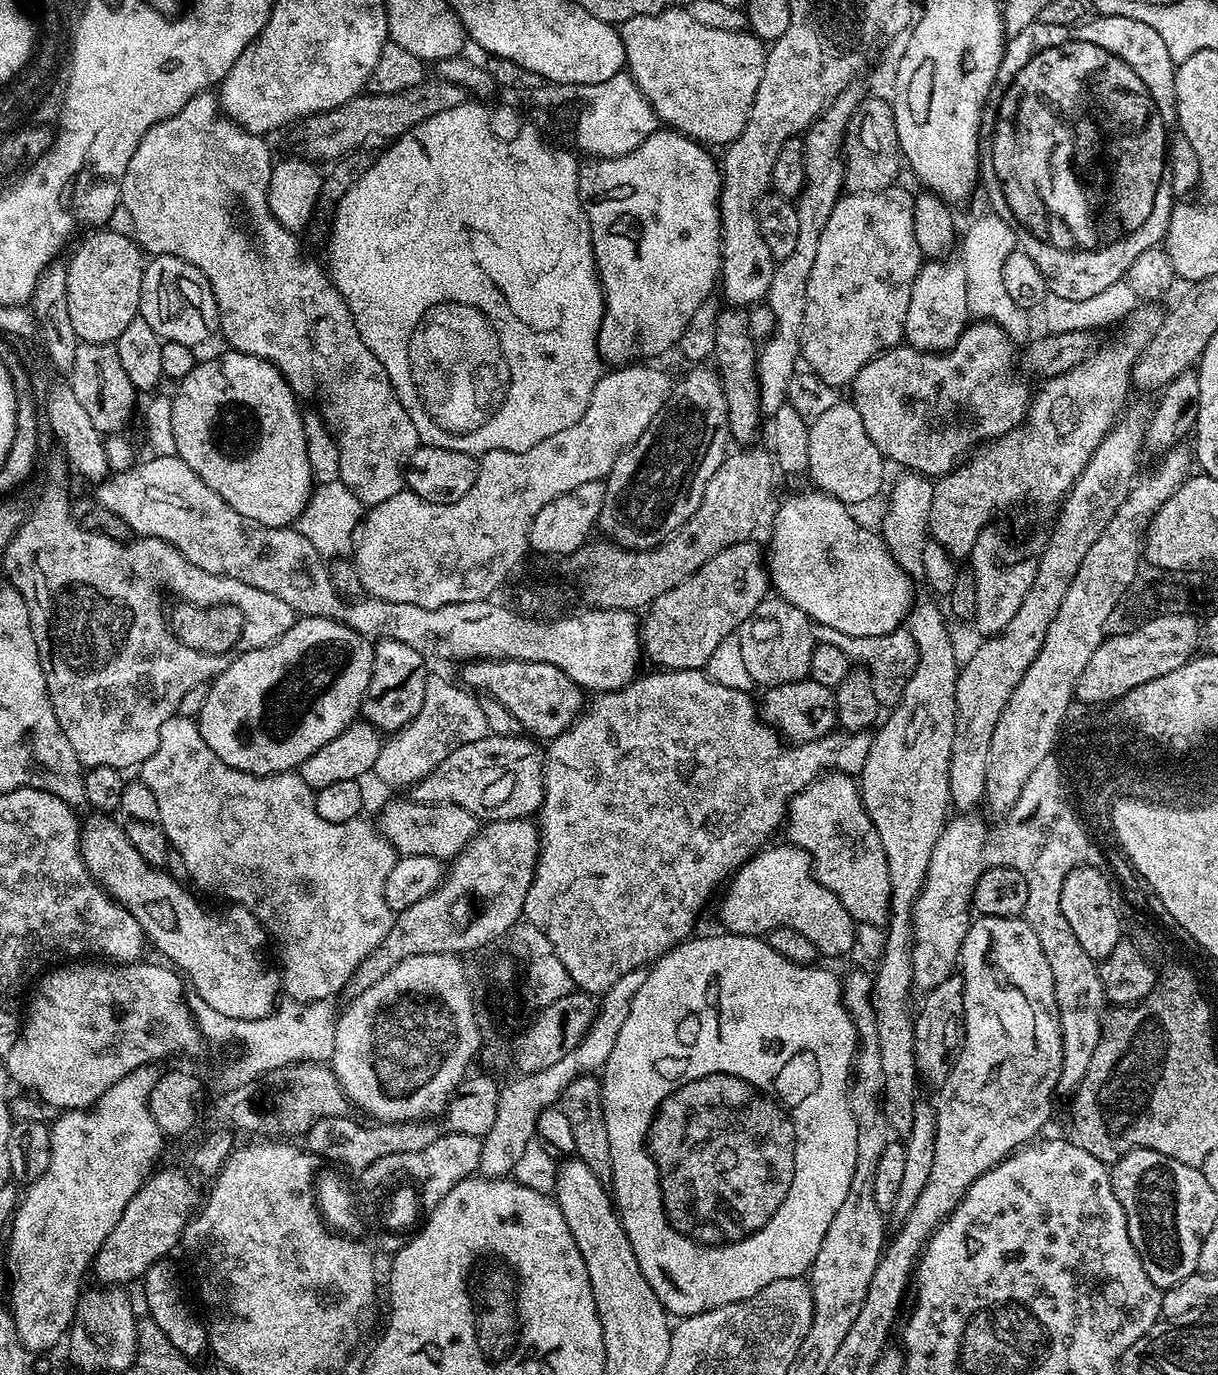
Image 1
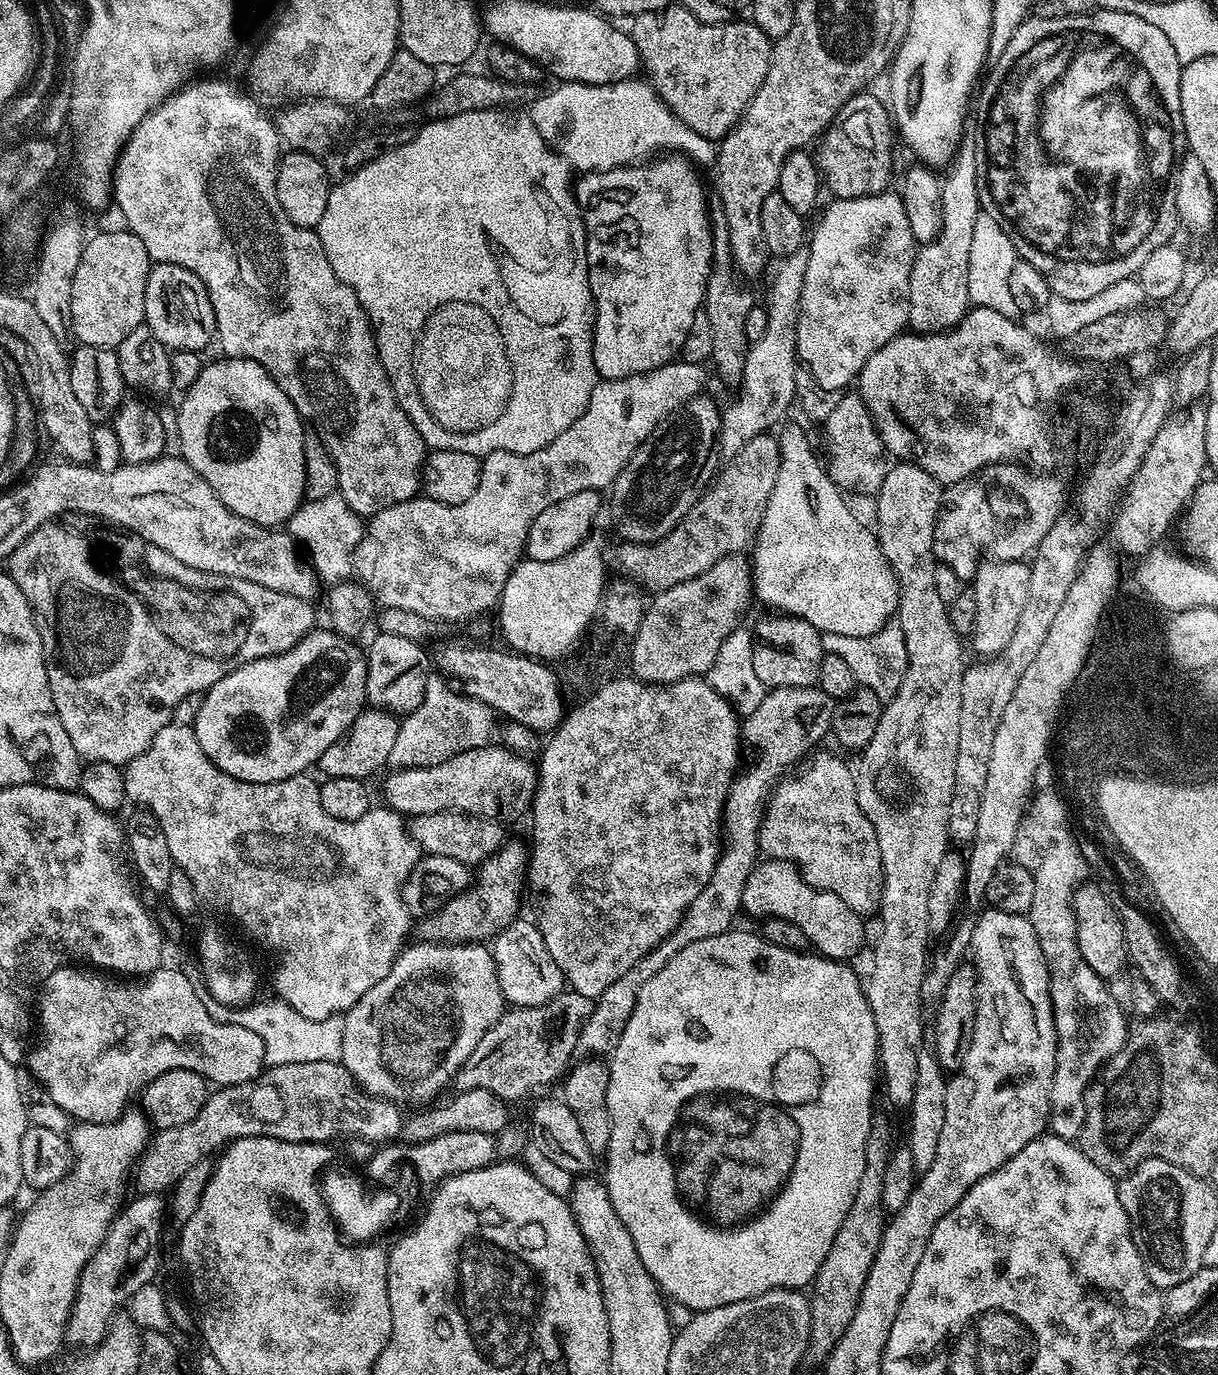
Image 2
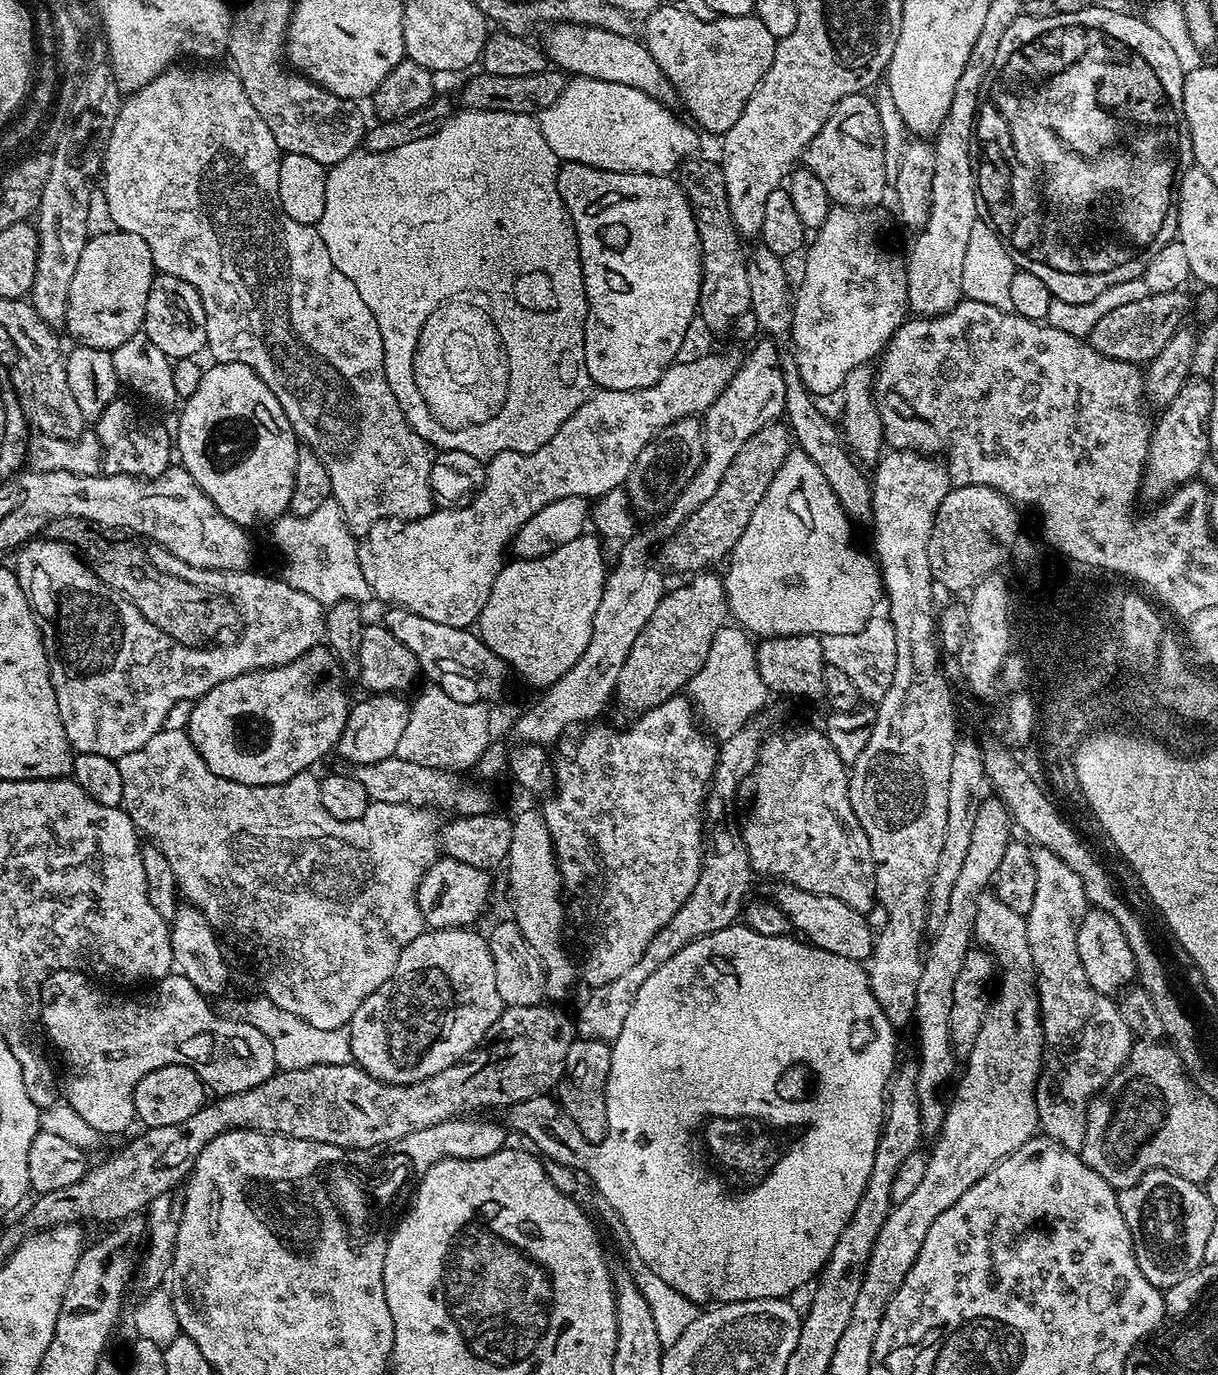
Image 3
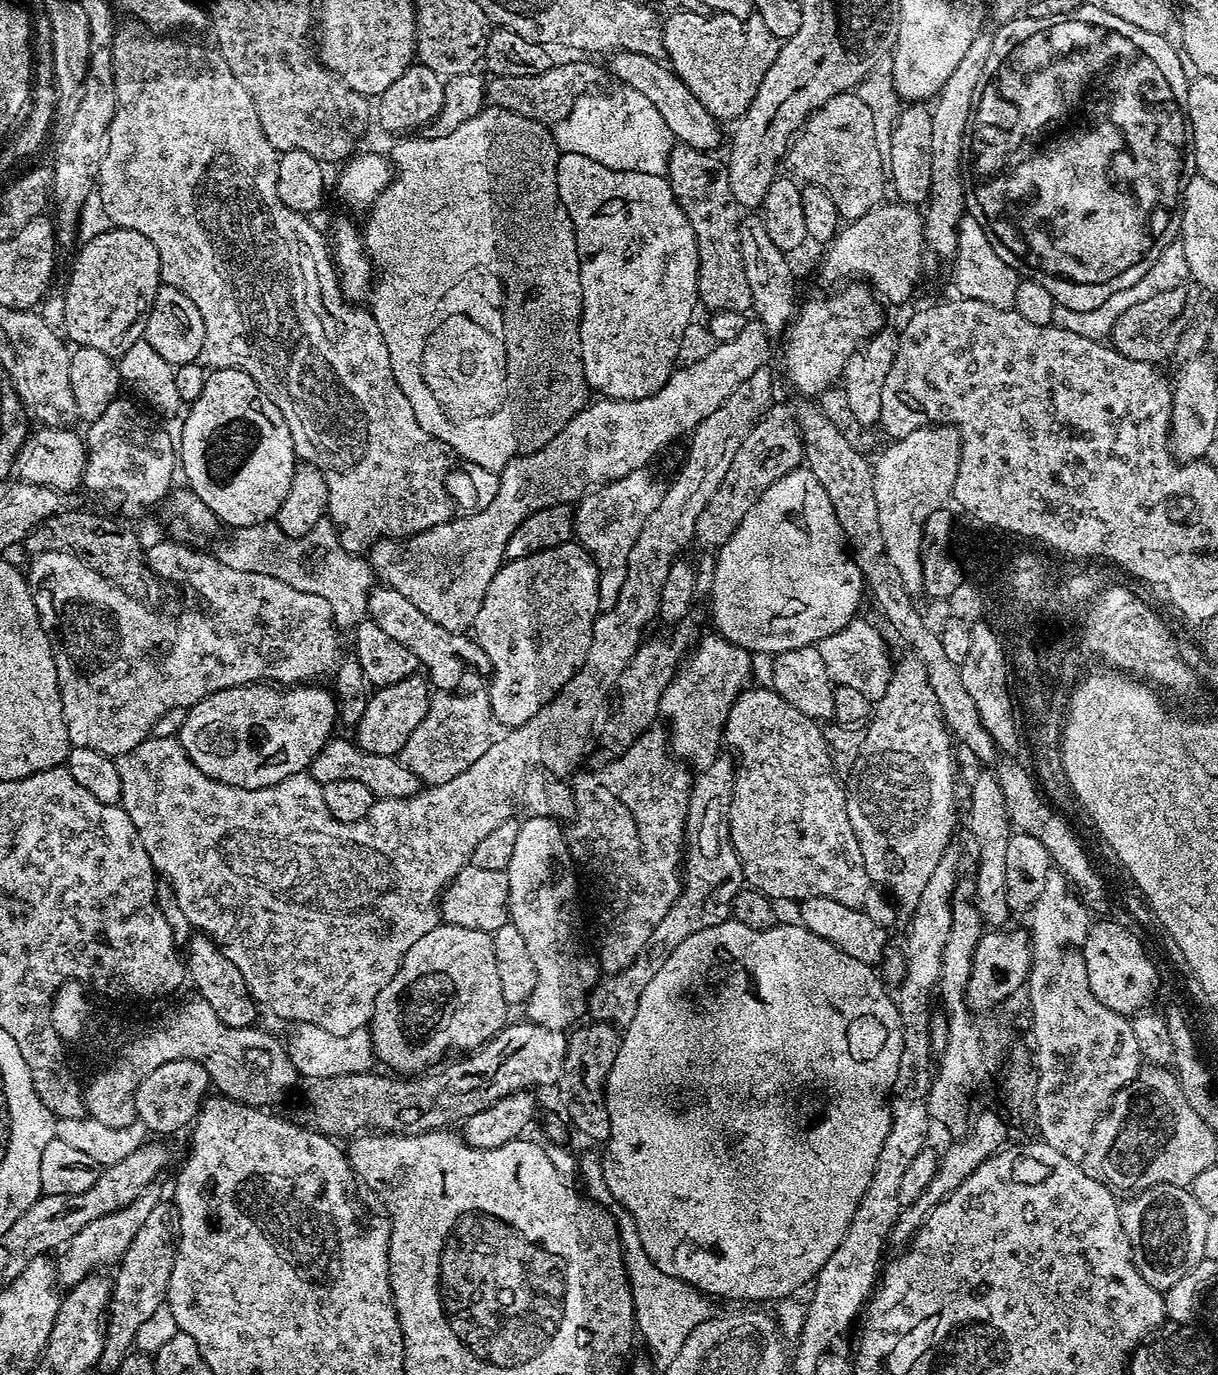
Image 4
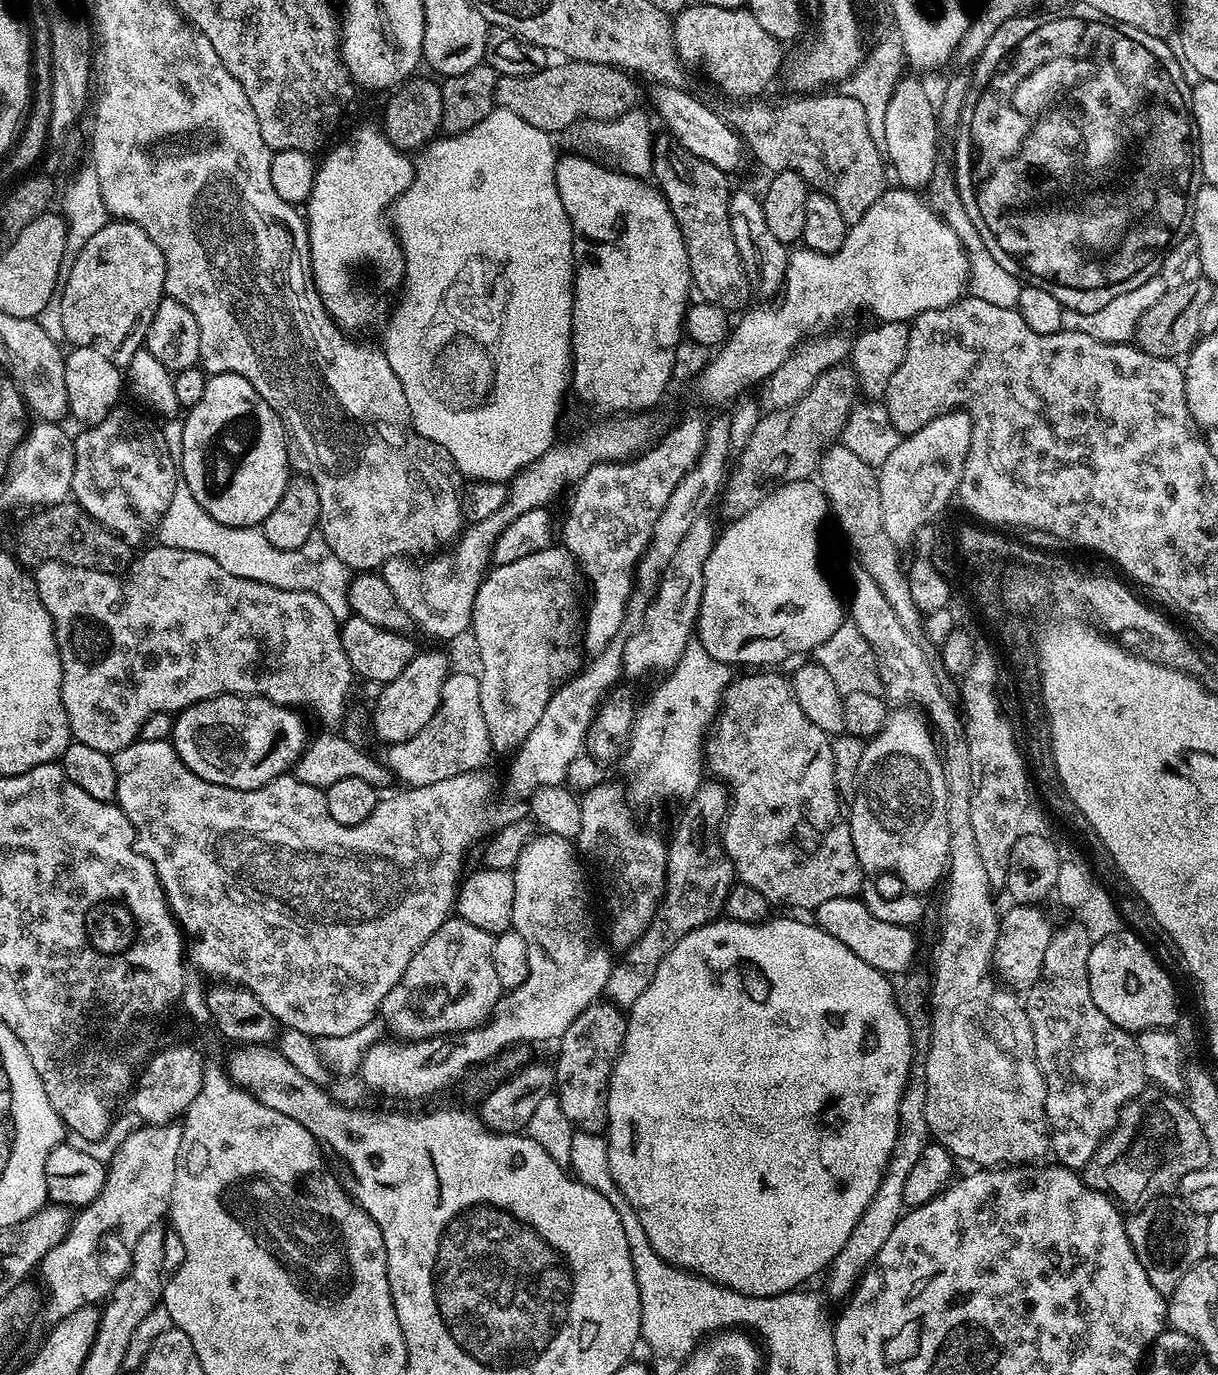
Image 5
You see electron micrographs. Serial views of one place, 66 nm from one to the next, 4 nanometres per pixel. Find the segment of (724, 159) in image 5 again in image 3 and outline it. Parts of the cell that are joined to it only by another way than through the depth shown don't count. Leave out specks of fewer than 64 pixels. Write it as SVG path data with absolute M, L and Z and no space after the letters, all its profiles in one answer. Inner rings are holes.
M558 24L547 29L548 37L542 40L546 55L559 71L573 77L600 79L602 82L621 83L656 99L660 104L672 106L677 103L676 88L662 74L662 66L654 62L643 42L632 40L631 35L622 36L601 28L586 28L583 24Z

